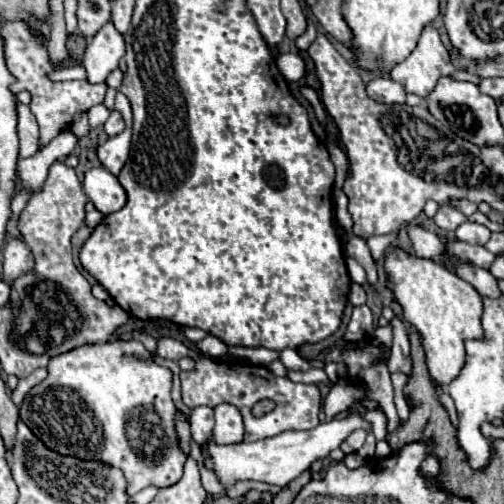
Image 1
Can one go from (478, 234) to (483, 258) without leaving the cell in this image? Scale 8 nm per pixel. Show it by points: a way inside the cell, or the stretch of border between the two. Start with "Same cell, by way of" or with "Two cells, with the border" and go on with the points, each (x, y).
Two cells, with the border (453, 239), (460, 240), (461, 242), (466, 242), (467, 244), (472, 245), (485, 245)

